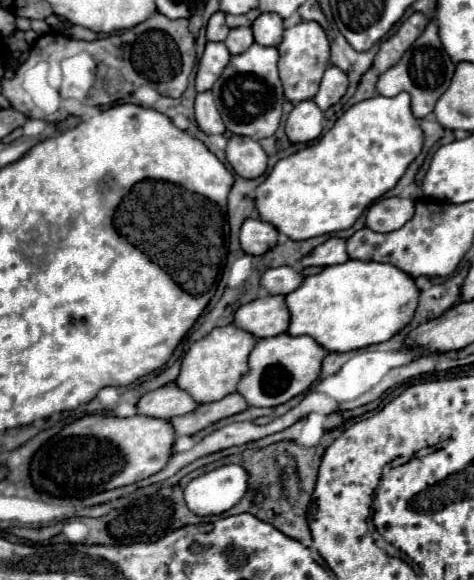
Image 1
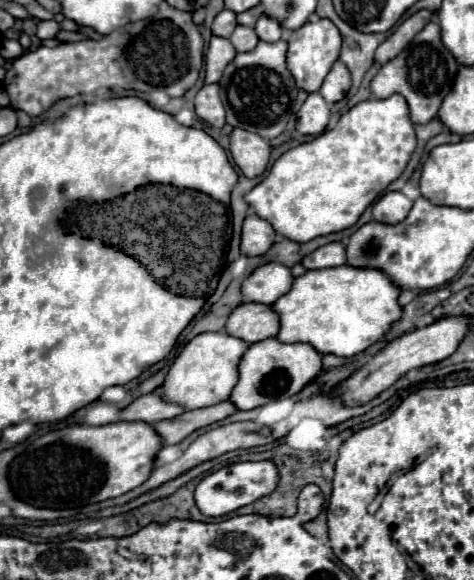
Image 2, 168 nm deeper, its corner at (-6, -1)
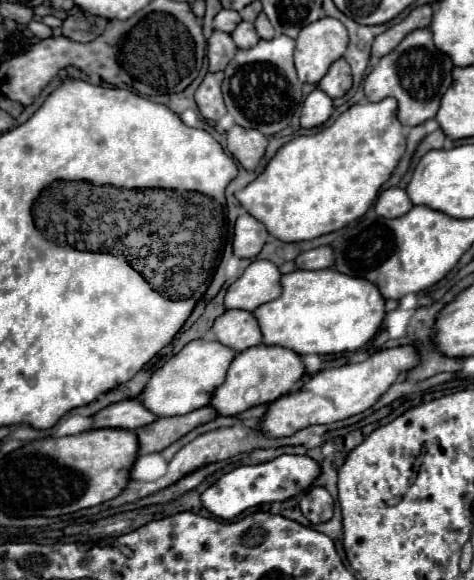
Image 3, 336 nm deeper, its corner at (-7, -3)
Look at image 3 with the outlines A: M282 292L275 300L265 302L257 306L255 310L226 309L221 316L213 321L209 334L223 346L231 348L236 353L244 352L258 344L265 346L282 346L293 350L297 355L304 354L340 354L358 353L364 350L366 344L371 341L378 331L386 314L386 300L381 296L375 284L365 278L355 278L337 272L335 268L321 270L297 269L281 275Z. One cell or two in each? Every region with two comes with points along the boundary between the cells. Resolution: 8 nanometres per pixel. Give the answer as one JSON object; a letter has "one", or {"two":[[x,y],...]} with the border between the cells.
{"A":{"two":[[252,311],[251,313],[262,333],[262,342]]}}

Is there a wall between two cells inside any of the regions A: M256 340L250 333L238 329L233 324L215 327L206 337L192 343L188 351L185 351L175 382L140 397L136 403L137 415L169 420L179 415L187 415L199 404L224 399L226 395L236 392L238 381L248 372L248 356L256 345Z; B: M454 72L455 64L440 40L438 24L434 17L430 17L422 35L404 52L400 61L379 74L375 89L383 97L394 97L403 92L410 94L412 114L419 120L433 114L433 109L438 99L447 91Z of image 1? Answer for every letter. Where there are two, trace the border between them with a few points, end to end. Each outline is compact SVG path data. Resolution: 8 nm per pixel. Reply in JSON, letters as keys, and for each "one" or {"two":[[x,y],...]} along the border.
{"A":{"two":[[175,381],[186,392],[198,404]]},"B":"one"}

